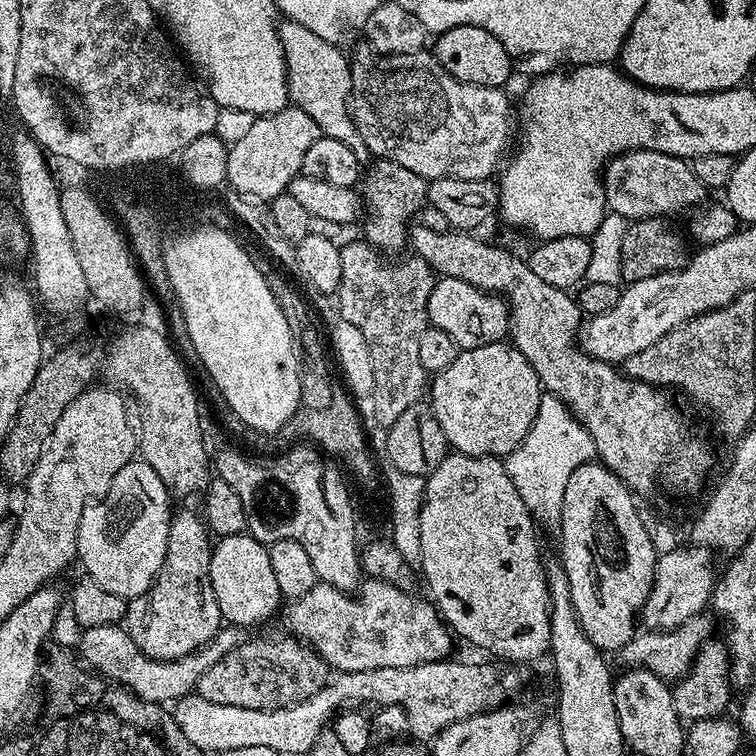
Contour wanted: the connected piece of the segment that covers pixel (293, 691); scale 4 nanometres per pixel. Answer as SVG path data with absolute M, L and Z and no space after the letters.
M299 638L288 640L252 640L245 639L222 662L214 662L210 670L202 674L196 684L196 692L210 702L222 702L222 706L246 706L250 710L270 710L271 708L286 708L318 694L330 679L330 669L313 648Z

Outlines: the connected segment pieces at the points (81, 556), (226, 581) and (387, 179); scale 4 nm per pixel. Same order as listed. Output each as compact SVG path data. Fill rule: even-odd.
M134 458L118 470L103 499L84 508L76 539L77 559L79 563L82 562L83 571L104 590L109 590L110 594L129 600L144 593L156 579L165 561L166 542L169 540L172 509L168 496L169 487L162 482L154 468L142 459Z
M251 534L222 536L213 543L210 582L214 586L214 598L218 598L221 617L237 628L251 630L255 624L266 623L282 604L268 549Z
M377 159L372 163L367 165L362 176L363 207L366 218L368 216L362 236L377 252L396 254L403 244L405 247L409 243L410 225L420 209L425 207L429 181L414 174L414 170L406 170L406 166L398 166L398 162Z

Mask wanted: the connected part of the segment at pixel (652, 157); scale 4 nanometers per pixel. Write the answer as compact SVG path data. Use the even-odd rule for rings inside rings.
M654 150L624 152L616 156L604 165L602 179L609 209L622 214L629 222L651 216L668 218L671 212L687 213L695 209L703 201L700 199L706 196L706 189L702 182L698 182L698 178L694 178L689 161Z

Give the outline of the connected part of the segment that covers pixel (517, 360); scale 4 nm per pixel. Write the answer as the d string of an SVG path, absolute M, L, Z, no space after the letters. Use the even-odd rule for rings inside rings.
M508 342L463 349L446 370L435 373L430 380L430 407L438 418L438 426L442 426L442 434L446 434L449 445L467 456L509 456L526 438L538 414L541 395L540 379L534 374L534 366Z

